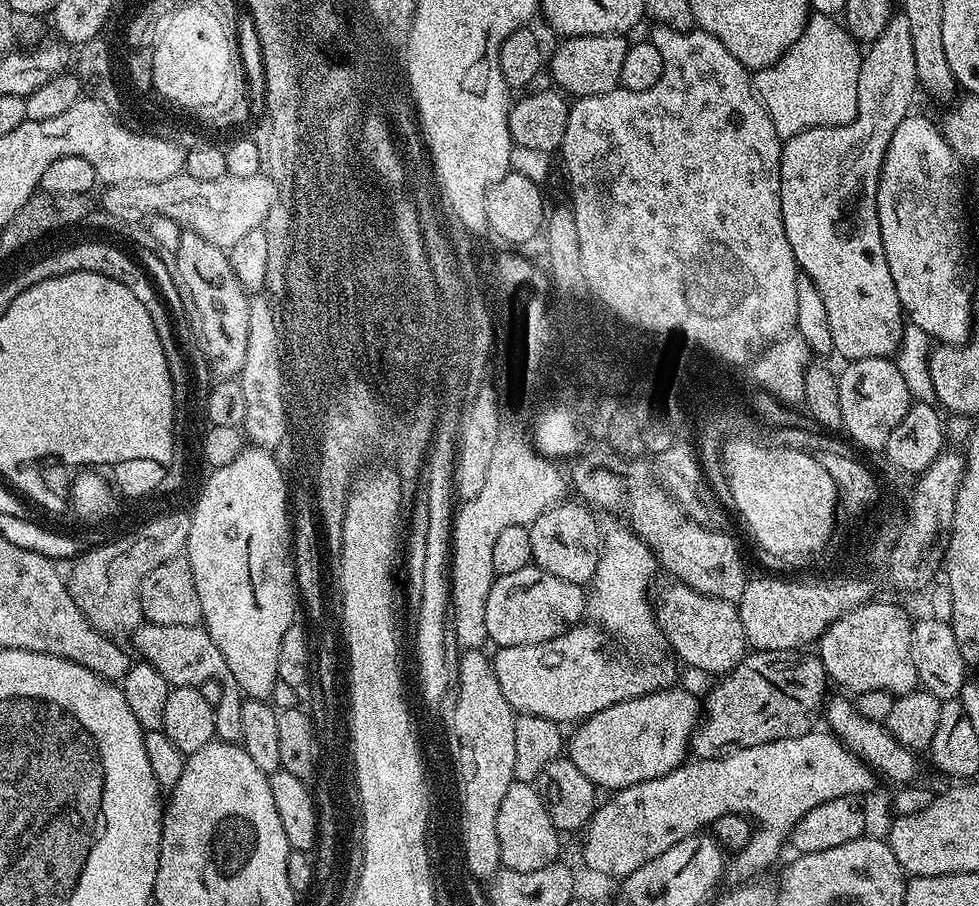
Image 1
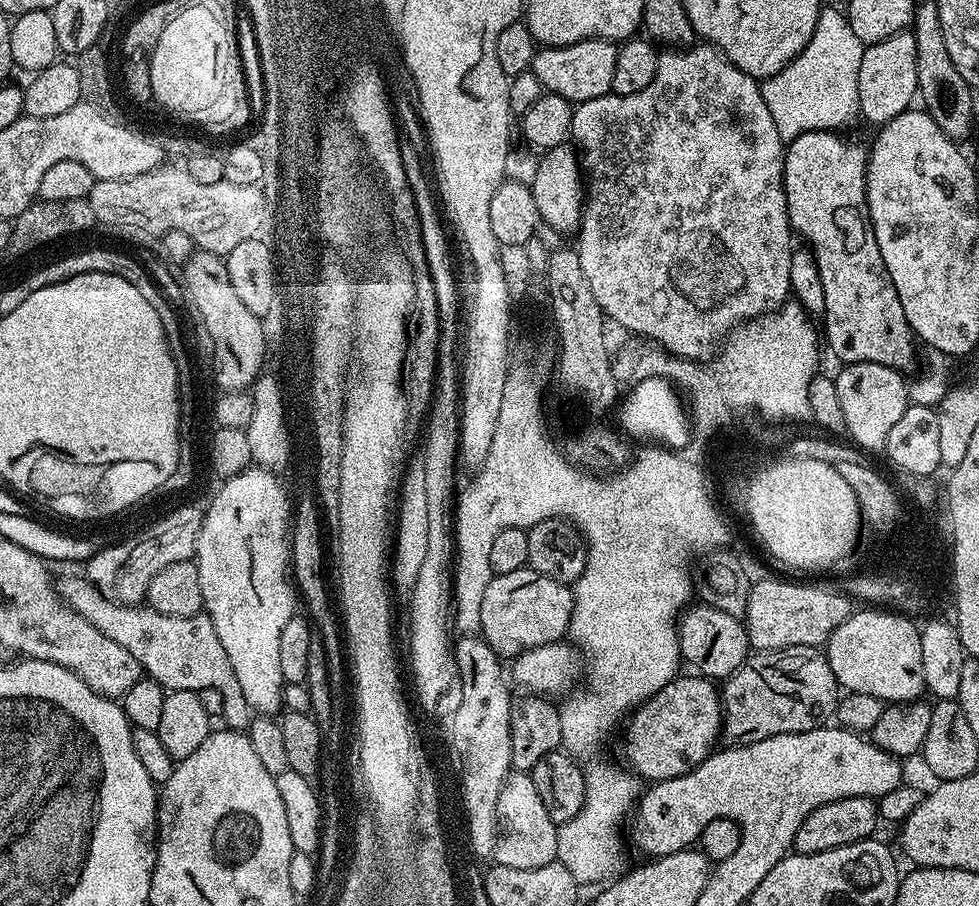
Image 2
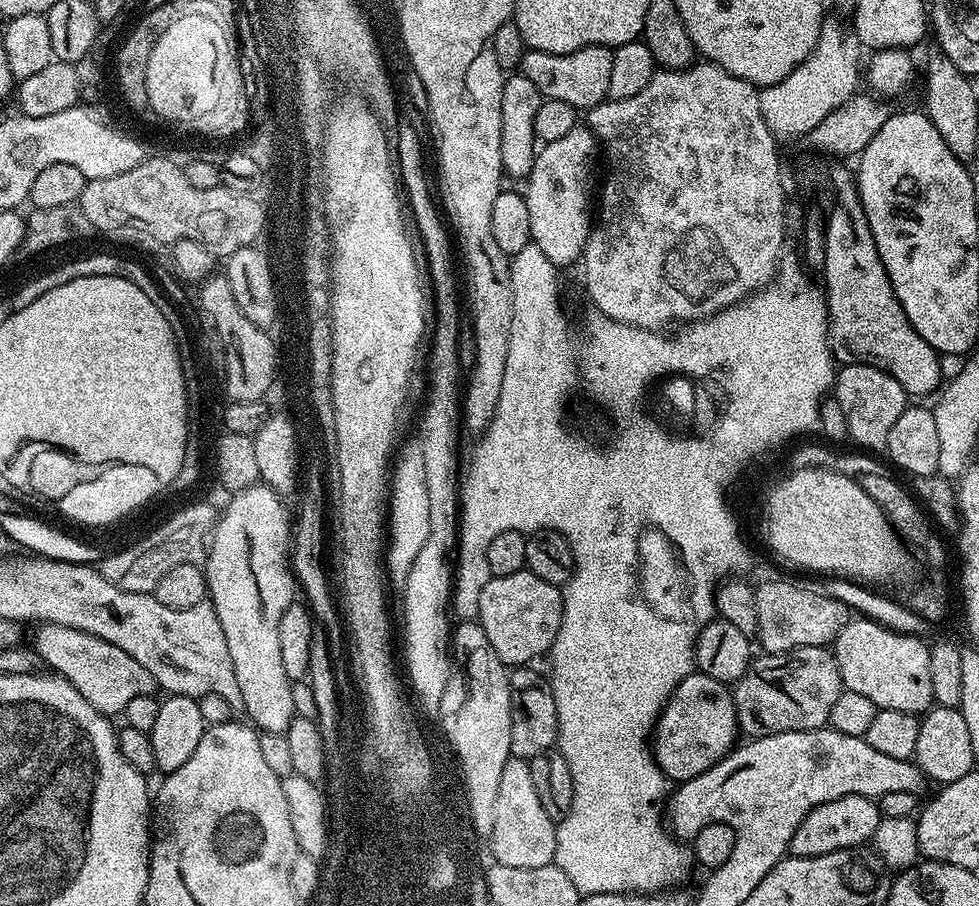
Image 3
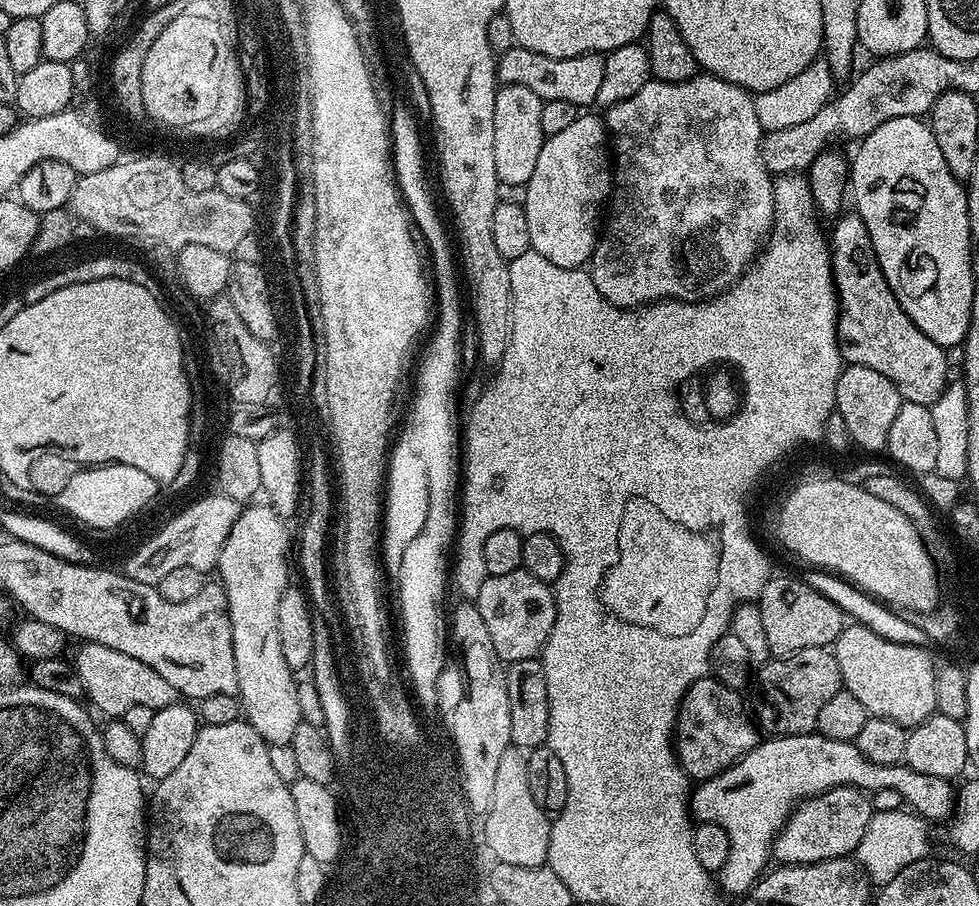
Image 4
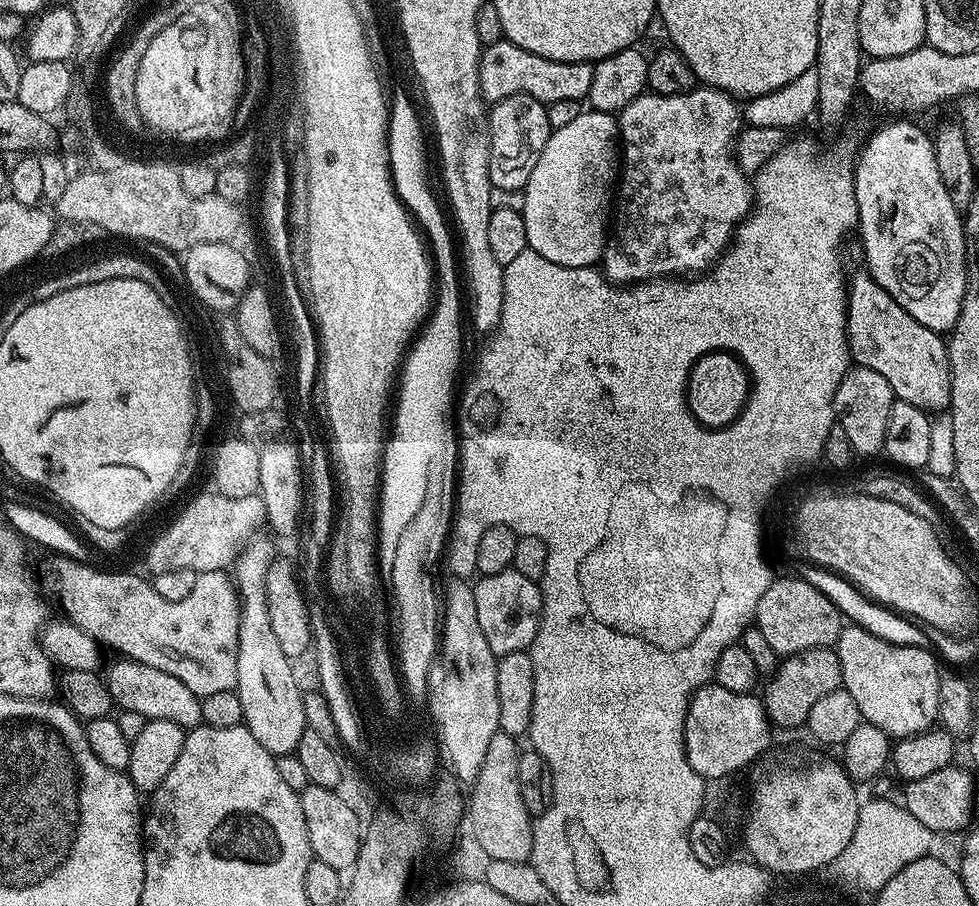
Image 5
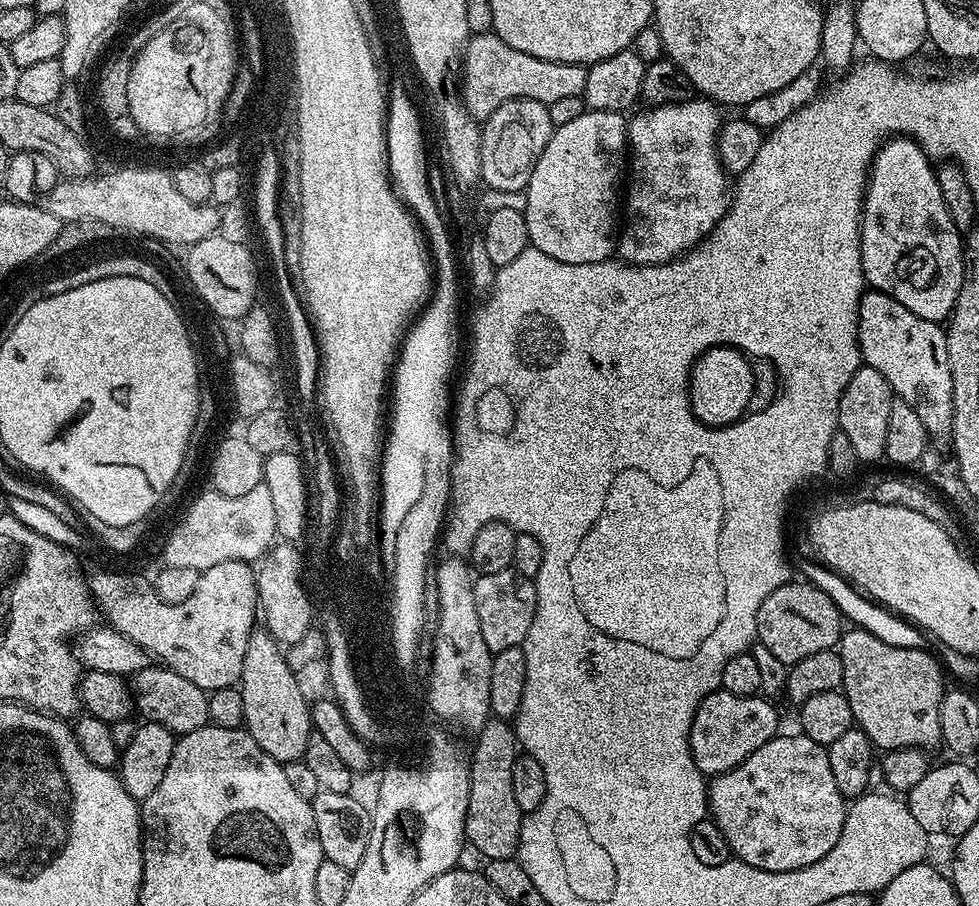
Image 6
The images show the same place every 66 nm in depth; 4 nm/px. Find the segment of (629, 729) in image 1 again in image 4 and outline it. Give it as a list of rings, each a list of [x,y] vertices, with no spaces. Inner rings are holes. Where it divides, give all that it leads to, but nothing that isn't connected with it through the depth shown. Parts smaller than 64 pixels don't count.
[[[711,674],[703,676],[686,690],[676,712],[674,747],[676,763],[693,781],[714,778],[756,747],[758,728],[745,697],[743,700],[740,695],[737,689],[726,686]]]

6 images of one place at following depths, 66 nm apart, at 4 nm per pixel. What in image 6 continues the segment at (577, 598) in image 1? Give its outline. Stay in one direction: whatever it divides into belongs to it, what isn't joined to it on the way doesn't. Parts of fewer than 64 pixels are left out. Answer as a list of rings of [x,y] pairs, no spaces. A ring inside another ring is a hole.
[[[512,568],[502,570],[498,574],[477,575],[474,580],[474,606],[478,610],[478,626],[482,626],[482,638],[493,654],[502,650],[510,650],[523,645],[530,626],[538,616],[538,592],[531,579]]]

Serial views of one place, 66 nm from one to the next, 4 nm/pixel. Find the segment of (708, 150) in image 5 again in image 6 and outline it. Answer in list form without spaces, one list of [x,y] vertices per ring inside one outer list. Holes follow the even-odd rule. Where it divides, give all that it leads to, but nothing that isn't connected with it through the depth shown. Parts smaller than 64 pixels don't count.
[[[689,98],[675,104],[657,104],[645,107],[645,112],[637,111],[633,120],[627,121],[628,142],[630,145],[630,171],[626,176],[626,192],[628,197],[622,200],[622,227],[618,232],[615,251],[620,252],[619,259],[625,264],[667,264],[669,260],[675,260],[685,252],[696,247],[705,236],[711,232],[712,227],[723,218],[730,203],[730,180],[724,167],[720,164],[720,157],[716,153],[716,136],[720,132],[722,123],[721,109],[713,101],[707,98]]]

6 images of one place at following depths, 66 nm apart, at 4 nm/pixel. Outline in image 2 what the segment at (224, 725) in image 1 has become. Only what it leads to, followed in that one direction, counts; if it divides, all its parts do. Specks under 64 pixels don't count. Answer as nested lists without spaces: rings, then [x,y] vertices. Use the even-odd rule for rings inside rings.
[[[83,575],[68,576],[61,584],[59,581],[58,591],[60,599],[86,618],[90,626],[102,630],[106,638],[114,638],[118,646],[134,654],[141,669],[165,690],[198,693],[207,688],[218,690],[224,703],[223,723],[228,723],[225,725],[233,732],[244,732],[250,726],[253,710],[242,694],[238,678],[234,678],[234,666],[230,666],[230,658],[226,658],[226,650],[222,650],[218,639],[218,630],[214,630],[214,622],[208,615],[174,618],[158,614],[158,610],[147,606],[115,604]]]

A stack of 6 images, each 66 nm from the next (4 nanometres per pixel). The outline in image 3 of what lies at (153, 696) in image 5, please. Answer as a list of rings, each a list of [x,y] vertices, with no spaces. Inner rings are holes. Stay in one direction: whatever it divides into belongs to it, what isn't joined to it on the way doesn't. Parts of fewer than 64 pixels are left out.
[[[41,623],[36,632],[36,641],[34,647],[45,665],[48,664],[53,673],[59,674],[64,679],[69,680],[104,716],[109,718],[123,713],[124,707],[130,703],[133,698],[138,698],[138,694],[153,695],[157,691],[158,685],[156,679],[146,670],[146,666],[141,666],[126,650],[118,650],[110,642],[98,638],[94,634],[86,634],[82,630],[74,630],[70,626],[60,626],[58,624]]]

